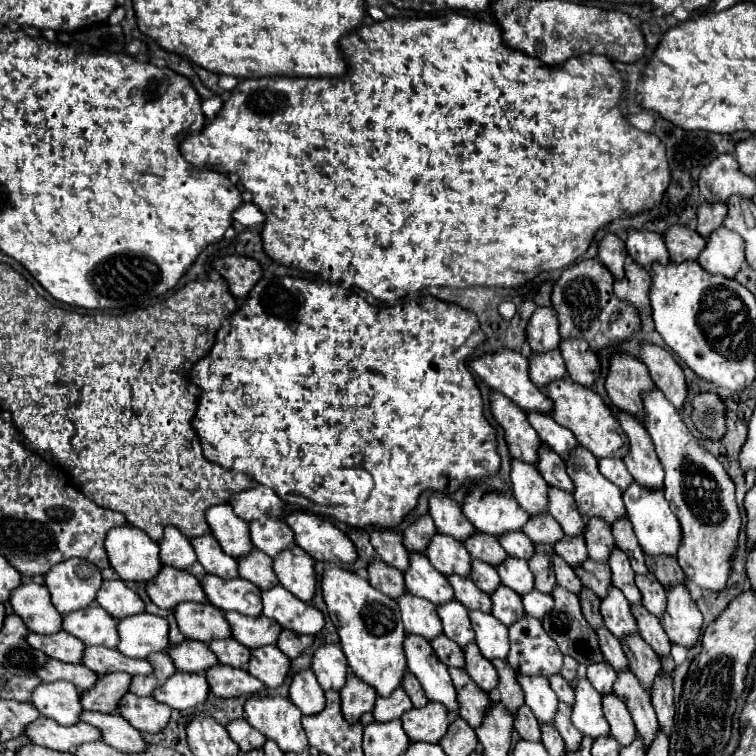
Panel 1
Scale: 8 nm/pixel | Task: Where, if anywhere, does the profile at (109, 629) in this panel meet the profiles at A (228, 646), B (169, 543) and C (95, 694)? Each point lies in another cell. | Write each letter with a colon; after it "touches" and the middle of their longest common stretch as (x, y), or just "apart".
A: apart
B: apart
C: apart

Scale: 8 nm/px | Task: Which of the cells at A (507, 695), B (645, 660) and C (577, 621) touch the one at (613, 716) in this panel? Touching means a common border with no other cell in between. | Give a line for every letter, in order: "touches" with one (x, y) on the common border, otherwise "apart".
A: apart
B: apart
C: apart

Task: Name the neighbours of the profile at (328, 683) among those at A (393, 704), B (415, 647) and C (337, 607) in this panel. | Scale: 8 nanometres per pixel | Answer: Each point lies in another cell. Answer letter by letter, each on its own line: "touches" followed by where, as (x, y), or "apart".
A: apart
B: apart
C: touches (345, 656)

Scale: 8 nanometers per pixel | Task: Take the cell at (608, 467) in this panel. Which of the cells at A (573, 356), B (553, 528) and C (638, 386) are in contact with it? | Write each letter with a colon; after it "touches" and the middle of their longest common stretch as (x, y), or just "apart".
A: apart
B: apart
C: apart

